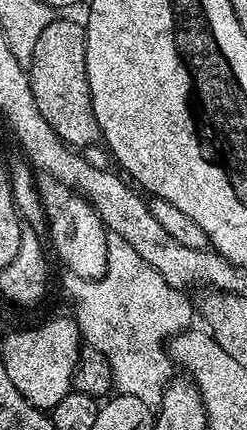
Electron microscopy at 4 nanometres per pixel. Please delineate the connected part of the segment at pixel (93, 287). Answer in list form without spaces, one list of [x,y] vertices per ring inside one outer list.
[[[108,234],[108,265],[100,279],[68,278],[67,291],[75,298],[75,312],[73,318],[79,325],[79,334],[85,340],[86,346],[101,349],[113,369],[115,378],[114,390],[120,395],[138,397],[153,409],[158,408],[169,383],[173,379],[173,364],[167,354],[165,344],[172,335],[178,335],[192,326],[191,318],[197,311],[191,308],[191,303],[184,292],[173,289],[145,261],[134,251],[129,241],[113,234]]]

